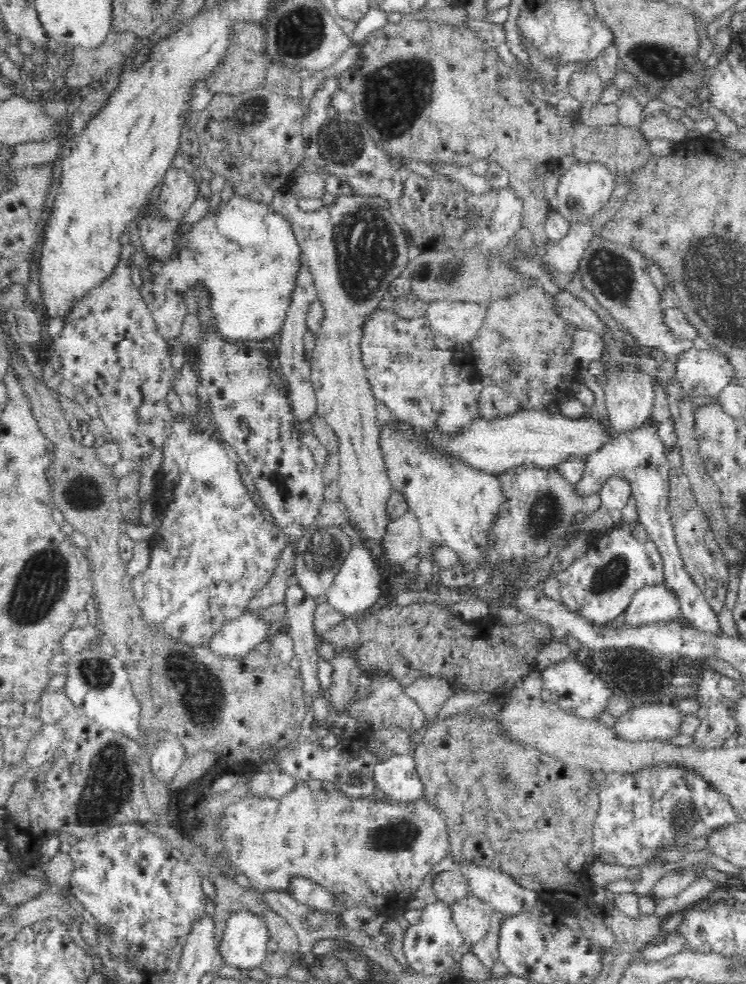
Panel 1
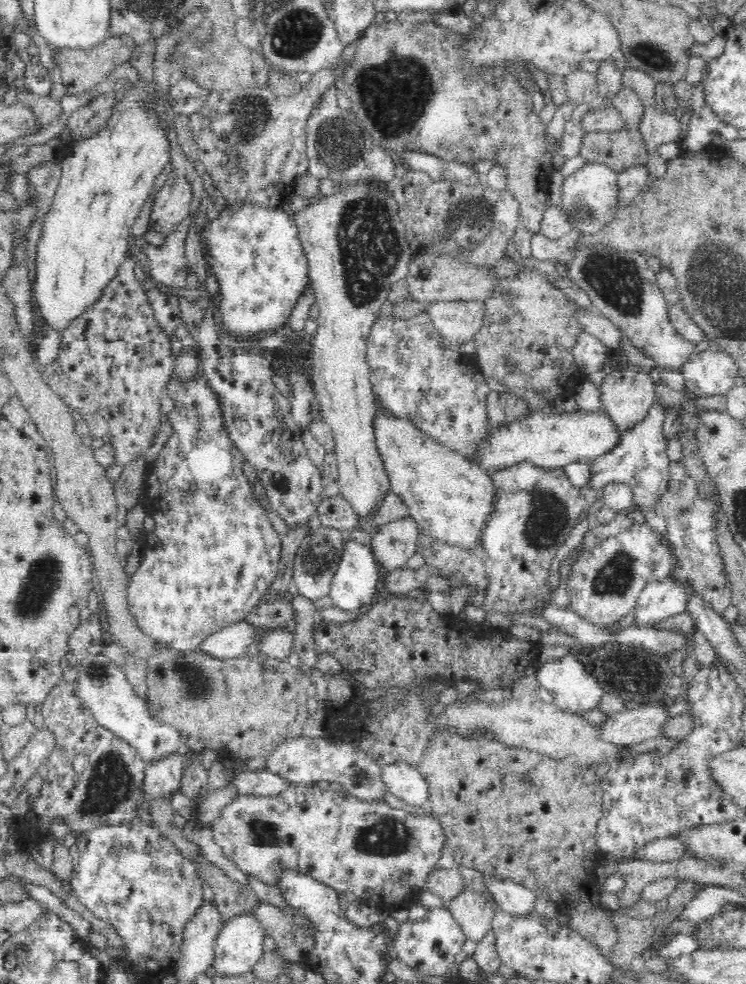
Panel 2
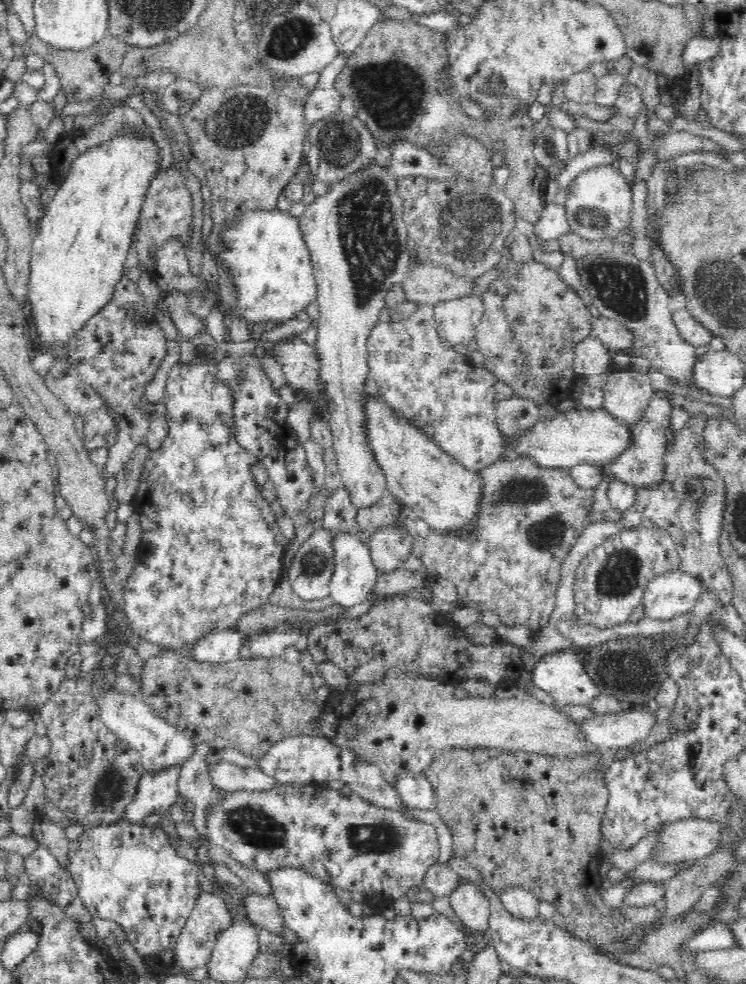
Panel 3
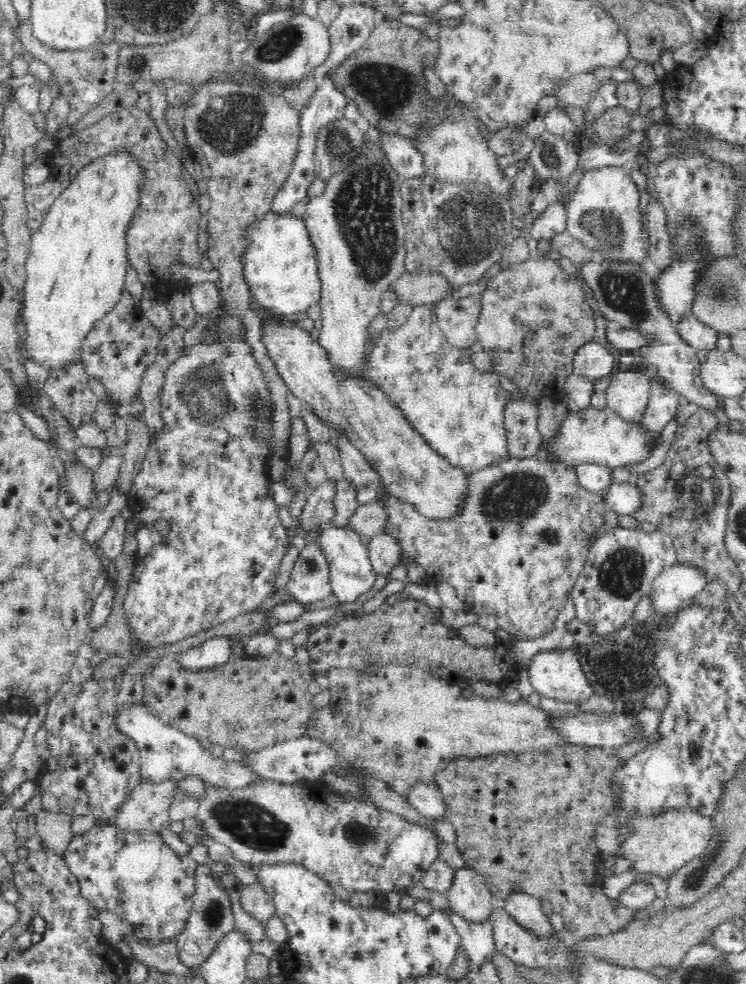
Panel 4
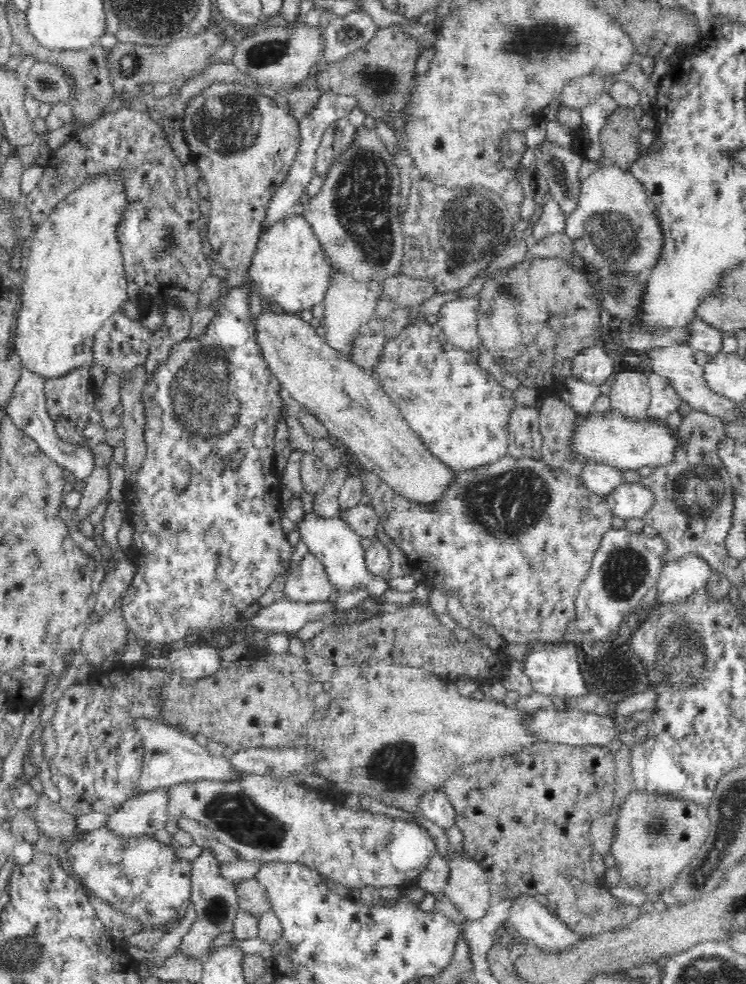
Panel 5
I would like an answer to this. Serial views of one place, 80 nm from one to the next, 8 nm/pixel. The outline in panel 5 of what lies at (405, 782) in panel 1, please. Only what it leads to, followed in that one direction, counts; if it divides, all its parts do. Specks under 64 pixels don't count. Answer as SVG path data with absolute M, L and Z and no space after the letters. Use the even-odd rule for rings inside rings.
M442 788L422 792L418 796L418 812L426 819L441 825L445 831L455 824L456 813Z

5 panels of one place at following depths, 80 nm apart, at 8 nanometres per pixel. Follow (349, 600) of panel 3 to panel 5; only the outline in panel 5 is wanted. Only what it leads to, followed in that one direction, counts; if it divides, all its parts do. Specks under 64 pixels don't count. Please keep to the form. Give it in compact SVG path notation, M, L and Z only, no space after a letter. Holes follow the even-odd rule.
M313 513L305 514L297 524L300 538L320 562L324 563L332 588L340 592L366 590L372 596L381 596L388 590L387 579L372 575L366 565L366 550L360 545L360 537L338 515L322 518Z

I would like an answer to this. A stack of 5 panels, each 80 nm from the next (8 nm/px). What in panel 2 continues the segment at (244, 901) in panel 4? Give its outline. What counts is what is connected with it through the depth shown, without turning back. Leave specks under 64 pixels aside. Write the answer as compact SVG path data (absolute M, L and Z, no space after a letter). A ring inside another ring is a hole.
M259 899L253 912L267 934L274 938L283 953L283 959L291 963L301 960L304 952L296 944L293 925L282 910L272 907L270 902Z

